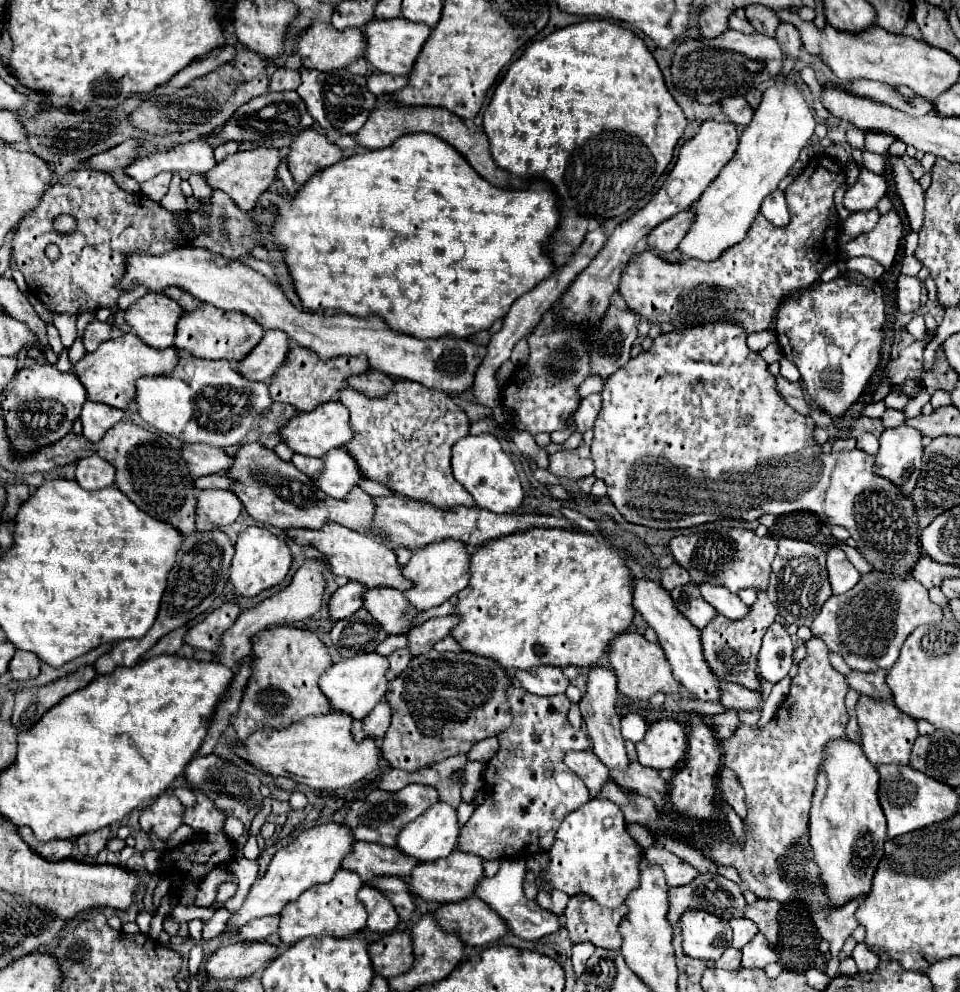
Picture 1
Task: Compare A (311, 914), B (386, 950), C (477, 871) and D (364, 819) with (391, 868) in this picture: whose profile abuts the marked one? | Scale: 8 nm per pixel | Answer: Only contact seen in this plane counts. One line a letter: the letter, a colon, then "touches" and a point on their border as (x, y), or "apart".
A: touches (356, 873)
B: apart
C: touches (411, 871)
D: touches (376, 842)

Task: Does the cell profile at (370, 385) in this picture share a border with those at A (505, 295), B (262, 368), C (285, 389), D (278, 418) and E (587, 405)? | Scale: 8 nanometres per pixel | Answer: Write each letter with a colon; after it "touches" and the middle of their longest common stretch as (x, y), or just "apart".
A: apart
B: apart
C: touches (356, 374)
D: apart
E: apart

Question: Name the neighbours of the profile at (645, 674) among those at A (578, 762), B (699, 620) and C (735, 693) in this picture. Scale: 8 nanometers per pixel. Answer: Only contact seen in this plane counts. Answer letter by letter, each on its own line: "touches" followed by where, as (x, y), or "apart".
A: apart
B: apart
C: apart

